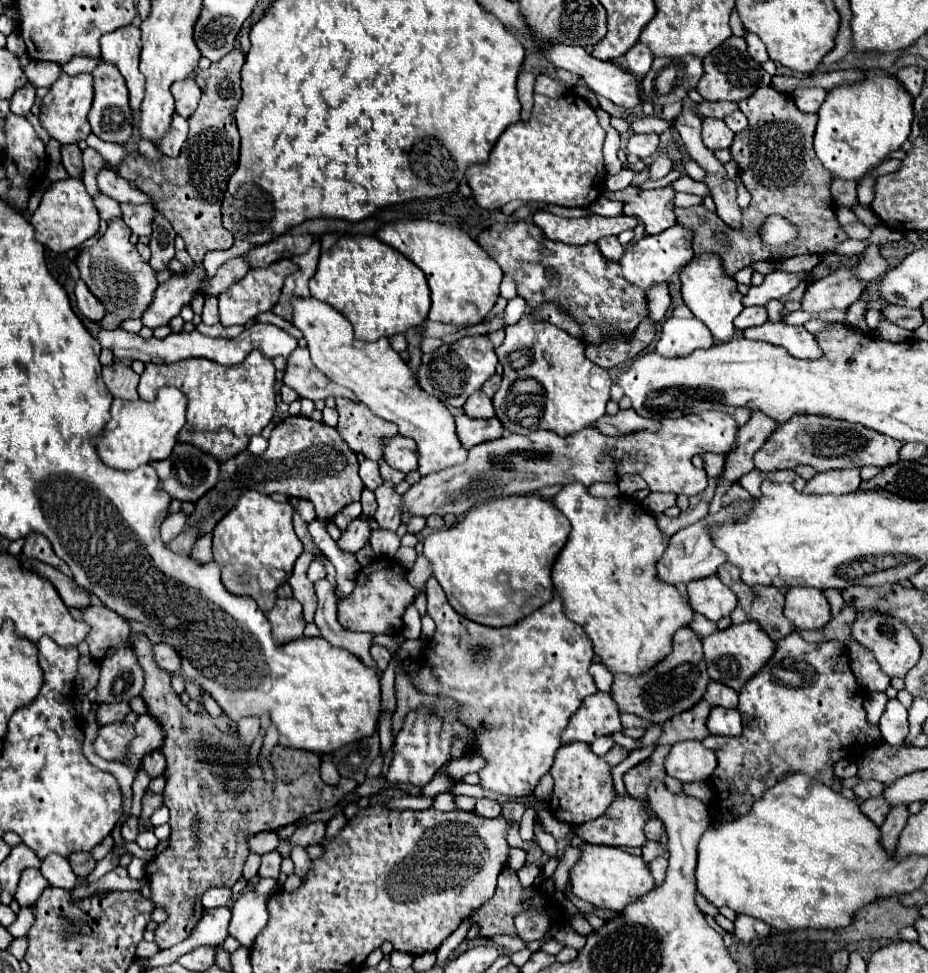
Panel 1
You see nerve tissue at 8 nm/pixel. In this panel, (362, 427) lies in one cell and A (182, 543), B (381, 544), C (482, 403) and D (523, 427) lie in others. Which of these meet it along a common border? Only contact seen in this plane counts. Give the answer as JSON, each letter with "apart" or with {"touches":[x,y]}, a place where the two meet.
{"A":{"touches":[345,441]},"B":"apart","C":"apart","D":"apart"}

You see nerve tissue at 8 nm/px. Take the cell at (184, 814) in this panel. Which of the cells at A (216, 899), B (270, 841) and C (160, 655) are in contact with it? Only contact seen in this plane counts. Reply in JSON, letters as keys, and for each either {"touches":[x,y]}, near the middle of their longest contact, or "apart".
{"A":{"touches":[208,889]},"B":{"touches":[255,833]},"C":{"touches":[156,662]}}

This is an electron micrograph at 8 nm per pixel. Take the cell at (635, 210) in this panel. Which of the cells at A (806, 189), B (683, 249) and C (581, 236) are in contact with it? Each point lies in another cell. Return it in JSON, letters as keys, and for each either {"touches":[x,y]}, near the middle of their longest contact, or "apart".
{"A":{"touches":[674,215]},"B":{"touches":[663,231]},"C":{"touches":[630,215]}}

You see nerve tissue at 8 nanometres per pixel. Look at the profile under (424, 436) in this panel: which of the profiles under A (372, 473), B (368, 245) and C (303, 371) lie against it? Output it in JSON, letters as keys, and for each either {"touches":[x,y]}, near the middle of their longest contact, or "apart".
{"A":"apart","B":{"touches":[348,319]},"C":{"touches":[329,377]}}

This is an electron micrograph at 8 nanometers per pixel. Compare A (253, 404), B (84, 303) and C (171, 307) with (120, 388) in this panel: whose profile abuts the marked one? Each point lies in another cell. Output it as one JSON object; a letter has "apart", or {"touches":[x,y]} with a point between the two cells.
{"A":{"touches":[137,387]},"B":"apart","C":"apart"}

